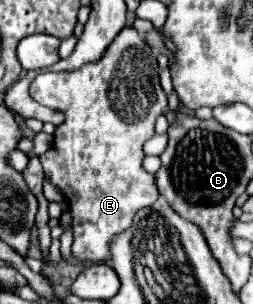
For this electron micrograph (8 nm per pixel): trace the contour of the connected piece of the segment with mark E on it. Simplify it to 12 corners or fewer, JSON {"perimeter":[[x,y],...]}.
{"perimeter":[[124,27],[96,63],[40,73],[66,117],[40,155],[74,219],[72,255],[158,199],[142,169],[168,97]]}

